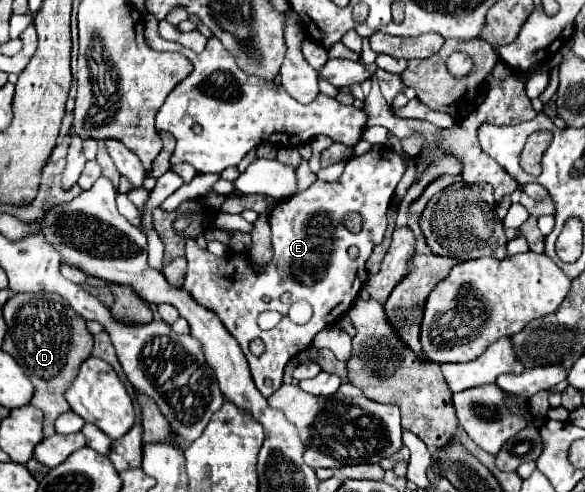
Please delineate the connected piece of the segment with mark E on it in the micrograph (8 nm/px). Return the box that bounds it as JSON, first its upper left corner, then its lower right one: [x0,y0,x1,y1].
[184,147,406,397]

